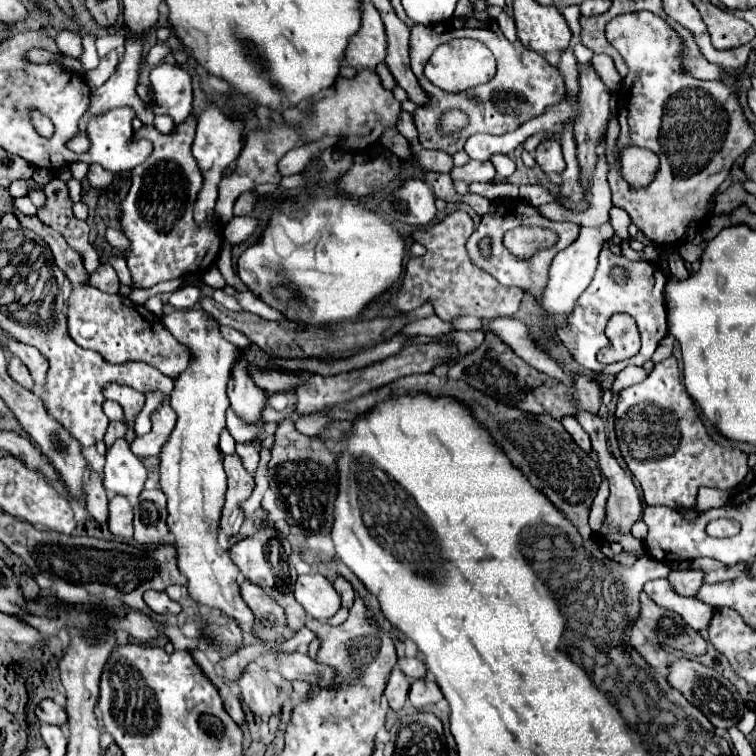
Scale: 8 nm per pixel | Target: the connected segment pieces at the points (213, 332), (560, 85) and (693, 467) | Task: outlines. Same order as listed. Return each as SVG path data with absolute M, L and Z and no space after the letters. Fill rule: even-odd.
M199 308L175 310L163 318L163 324L191 352L191 364L177 376L171 392L169 404L177 414L177 426L161 450L159 464L161 490L167 496L167 526L175 536L173 546L177 550L177 566L187 578L191 600L235 618L243 636L255 638L257 618L241 600L237 582L239 572L229 560L229 554L217 544L217 524L227 488L223 456L219 450L219 432L225 426L225 410L229 406L225 392L229 372L243 350L227 342L219 332L219 324Z
M451 18L433 26L423 26L423 24L415 24L411 28L411 40L409 40L409 56L411 56L411 70L417 76L421 88L427 94L427 102L417 106L417 110L413 112L413 122L415 128L419 132L419 142L423 148L435 148L435 150L443 150L447 154L455 154L459 150L463 150L467 138L471 134L477 132L487 132L487 134L505 134L505 132L513 132L517 130L523 122L541 116L543 110L549 104L555 104L557 100L561 100L561 96L565 94L565 82L559 74L559 70L555 66L551 66L541 54L525 48L519 40L517 42L509 42L497 20L487 18L487 20L477 20L477 18ZM453 38L475 38L475 40L483 40L487 44L487 48L493 52L495 60L497 60L497 74L481 86L469 88L461 94L447 94L441 92L437 86L429 84L429 80L425 80L423 76L423 66L427 62L427 58L431 56L431 52ZM447 108L459 108L463 112L467 112L469 116L469 126L465 128L465 132L461 132L459 136L441 136L437 132L437 118L441 116L441 112L445 112Z
M675 356L655 364L653 372L643 382L619 392L615 432L621 456L637 478L643 490L643 500L649 506L665 504L669 508L693 508L699 486L723 490L735 488L747 474L747 456L741 450L725 448L711 440L681 382ZM681 478L689 480L683 488L675 482Z

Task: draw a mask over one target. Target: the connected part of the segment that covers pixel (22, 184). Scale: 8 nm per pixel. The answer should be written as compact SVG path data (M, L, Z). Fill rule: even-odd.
M30 178L29 180L20 179L13 181L9 186L8 191L13 198L18 198L27 196L29 190L32 189L39 189L39 185Z

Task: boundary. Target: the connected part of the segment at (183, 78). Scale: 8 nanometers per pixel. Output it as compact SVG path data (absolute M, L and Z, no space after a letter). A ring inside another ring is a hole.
M162 63L151 70L149 80L153 88L151 110L155 114L169 114L175 124L183 122L191 112L193 100L189 73L178 65Z

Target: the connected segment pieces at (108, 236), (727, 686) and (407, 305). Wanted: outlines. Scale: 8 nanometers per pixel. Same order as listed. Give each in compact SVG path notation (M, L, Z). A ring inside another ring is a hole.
M108 227L105 234L105 240L112 245L113 248L121 252L127 253L129 251L129 241L120 230Z
M679 658L679 660L671 662L667 682L675 690L679 690L695 708L699 708L715 728L731 728L731 726L735 726L741 720L743 712L745 712L745 702L737 694L735 686L723 674L719 674L713 668L707 668L707 666L703 666L703 664L695 662L695 660Z
M457 208L455 212L447 214L441 222L413 232L411 238L423 244L427 248L427 254L423 258L417 258L417 266L411 264L409 274L413 274L413 278L407 274L401 290L391 296L389 304L405 314L429 302L435 314L447 322L459 314L477 316L481 320L513 316L519 310L523 290L519 286L499 284L489 272L471 262L465 244L473 230L475 228L471 216L465 210Z

